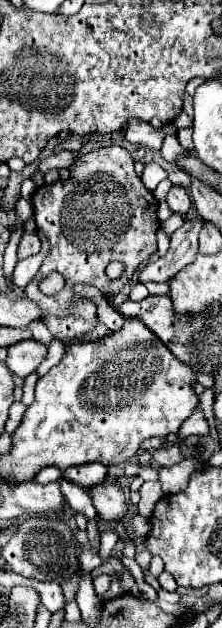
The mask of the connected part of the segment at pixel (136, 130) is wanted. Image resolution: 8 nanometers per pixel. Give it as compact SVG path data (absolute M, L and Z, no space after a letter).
M131 119L127 129L125 129L125 139L131 143L139 143L139 145L147 145L149 149L161 149L163 137L169 133L175 133L177 129L173 127L173 123L167 123L161 131L155 131L149 123L145 121L137 121Z

